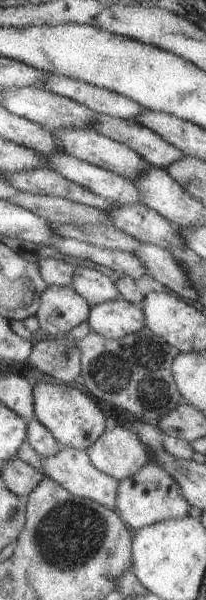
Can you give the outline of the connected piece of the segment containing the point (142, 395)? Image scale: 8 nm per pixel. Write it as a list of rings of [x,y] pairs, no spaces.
[[[148,326],[117,340],[106,339],[104,335],[90,331],[85,338],[78,340],[78,347],[82,351],[83,383],[92,395],[114,405],[116,409],[122,407],[124,411],[128,411],[135,417],[159,425],[164,415],[170,415],[184,401],[172,371],[173,363],[181,351],[177,347],[172,347],[172,344],[169,344],[164,336],[156,335],[156,332],[153,332]]]

